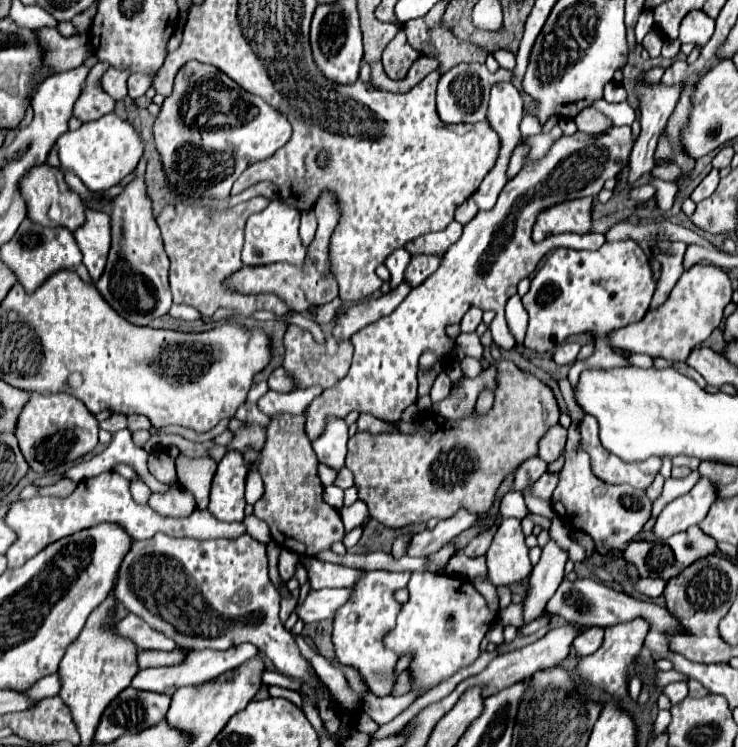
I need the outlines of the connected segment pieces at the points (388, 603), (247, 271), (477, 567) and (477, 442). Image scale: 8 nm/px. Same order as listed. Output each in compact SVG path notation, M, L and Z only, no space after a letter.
M368 572L356 582L356 594L352 600L348 600L334 616L334 630L332 630L332 640L336 646L336 658L342 664L354 666L362 672L364 682L370 686L370 690L376 696L386 696L390 694L394 686L394 664L398 660L396 654L384 650L382 646L382 636L386 630L394 628L396 624L396 614L400 610L400 604L394 600L392 592L398 588L404 588L410 580L410 572Z
M323 194L314 206L318 226L316 236L312 244L308 246L308 256L306 256L306 266L296 268L286 262L278 264L266 264L266 266L242 266L238 272L230 274L224 280L224 288L230 292L238 294L276 294L280 296L290 310L308 310L312 304L326 304L338 297L338 283L334 280L330 272L330 262L328 262L328 242L334 231L339 218L339 210L332 198L332 194Z
M464 552L450 558L446 572L454 576L486 576L486 558L468 558Z
M504 360L504 362L498 362L498 388L496 388L496 394L494 394L494 406L488 414L484 416L476 416L472 414L470 418L464 418L464 420L458 420L458 422L442 422L436 432L430 432L430 420L424 422L424 428L416 434L396 434L396 432L388 432L388 434L368 434L368 432L358 432L354 434L350 440L348 440L348 452L346 456L346 468L350 468L354 472L354 482L358 484L358 496L360 500L364 500L368 504L368 510L370 510L370 516L380 520L382 524L390 526L390 528L402 528L406 524L414 524L414 522L428 522L430 518L448 518L452 516L458 508L466 508L470 512L476 512L476 514L482 514L486 512L492 502L494 502L494 494L498 492L498 486L502 484L502 478L506 478L506 474L514 472L526 458L538 454L538 440L540 436L558 422L558 416L560 416L560 408L558 408L558 402L556 402L556 396L552 392L550 386L542 384L536 376L528 374L528 372L522 372L514 362L510 360Z

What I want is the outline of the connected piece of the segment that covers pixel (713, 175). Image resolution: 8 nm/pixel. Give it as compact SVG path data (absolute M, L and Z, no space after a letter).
M712 168L712 170L708 172L708 176L706 176L706 178L704 178L704 180L702 180L698 186L696 186L696 190L692 192L692 196L690 196L690 198L692 198L694 202L700 202L700 200L708 198L708 196L710 196L710 194L716 190L718 182L720 182L718 170L714 170L714 168Z

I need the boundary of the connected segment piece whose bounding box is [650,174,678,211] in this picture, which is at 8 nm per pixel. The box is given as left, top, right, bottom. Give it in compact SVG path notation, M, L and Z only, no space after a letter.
M651 174L651 183L656 190L656 197L658 201L658 207L666 211L667 206L672 206L676 193L678 191L677 185L672 182L665 182Z

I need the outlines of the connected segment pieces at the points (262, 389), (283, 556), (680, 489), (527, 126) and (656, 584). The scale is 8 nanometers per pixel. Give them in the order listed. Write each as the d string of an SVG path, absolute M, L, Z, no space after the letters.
M254 382L252 388L250 388L250 392L248 392L248 402L256 404L258 398L262 398L266 392L268 392L268 384L266 382Z
M282 548L279 560L278 560L278 571L280 577L288 582L295 573L296 567L299 564L299 555L288 548Z
M694 470L690 476L686 476L686 478L668 478L666 484L664 484L662 496L660 496L660 498L654 502L654 506L652 506L652 516L650 516L650 520L654 522L654 520L658 518L658 514L662 512L662 508L664 508L670 500L686 494L698 480L700 480L700 476L698 476L696 470Z
M524 112L524 118L522 118L522 136L532 136L532 134L538 134L542 132L542 124L538 122L538 118L534 118L534 114L528 114Z
M632 578L632 584L634 584L634 590L644 594L644 596L650 596L650 598L658 598L662 592L664 592L664 586L666 582L660 580L660 578Z

